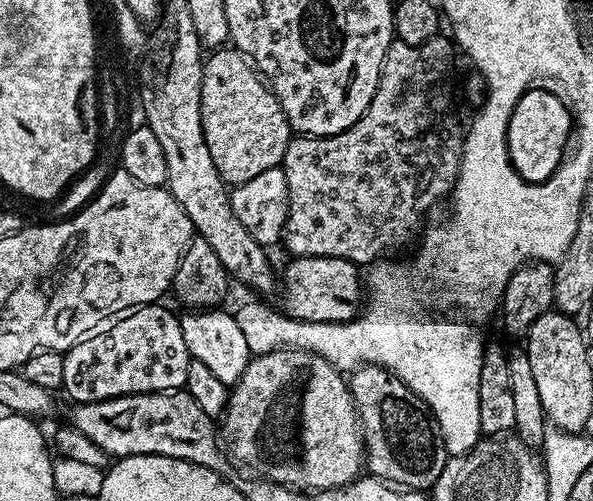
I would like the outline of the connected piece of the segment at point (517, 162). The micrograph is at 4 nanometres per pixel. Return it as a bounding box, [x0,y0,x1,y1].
[508,86,573,184]

